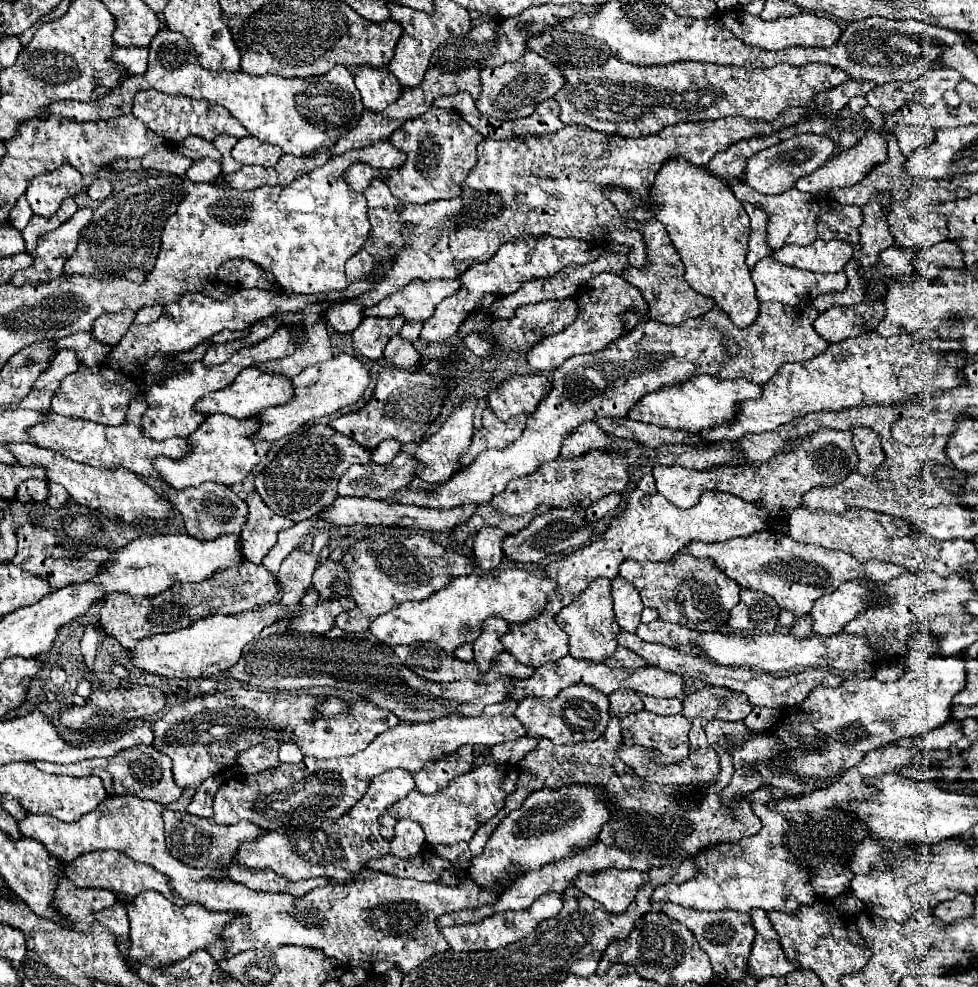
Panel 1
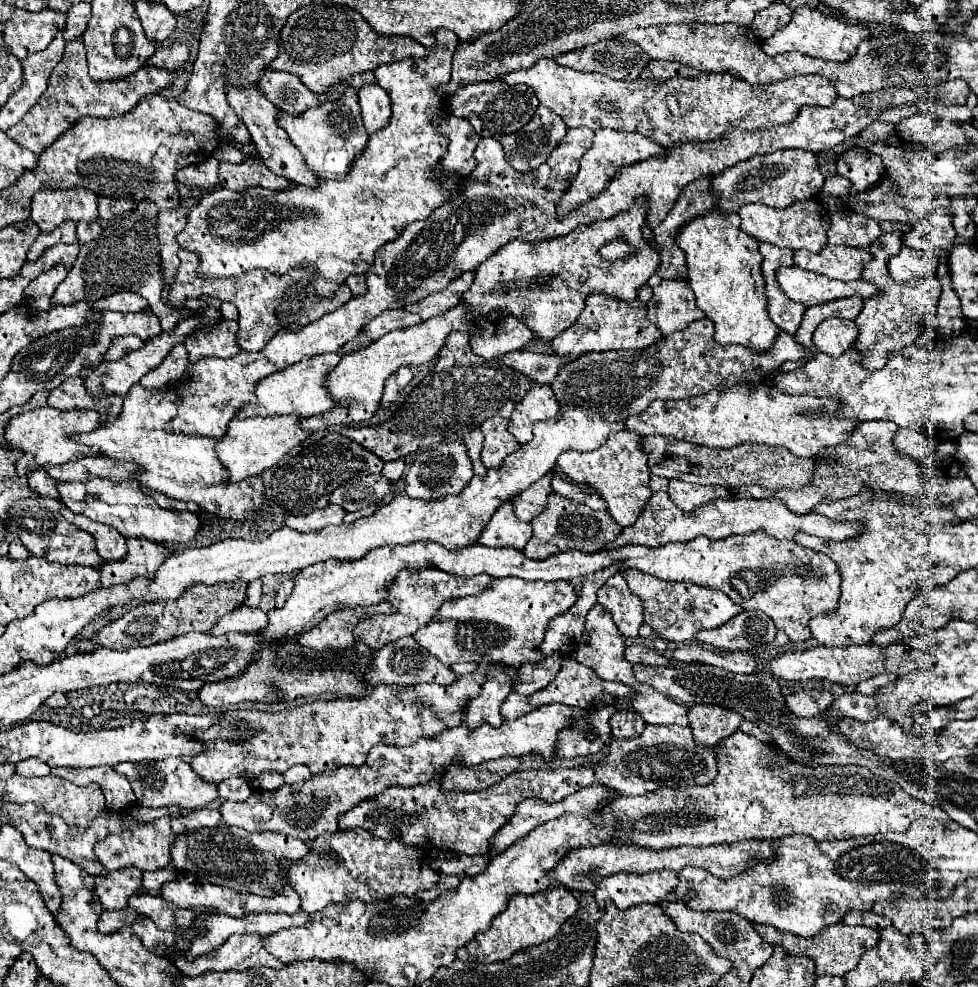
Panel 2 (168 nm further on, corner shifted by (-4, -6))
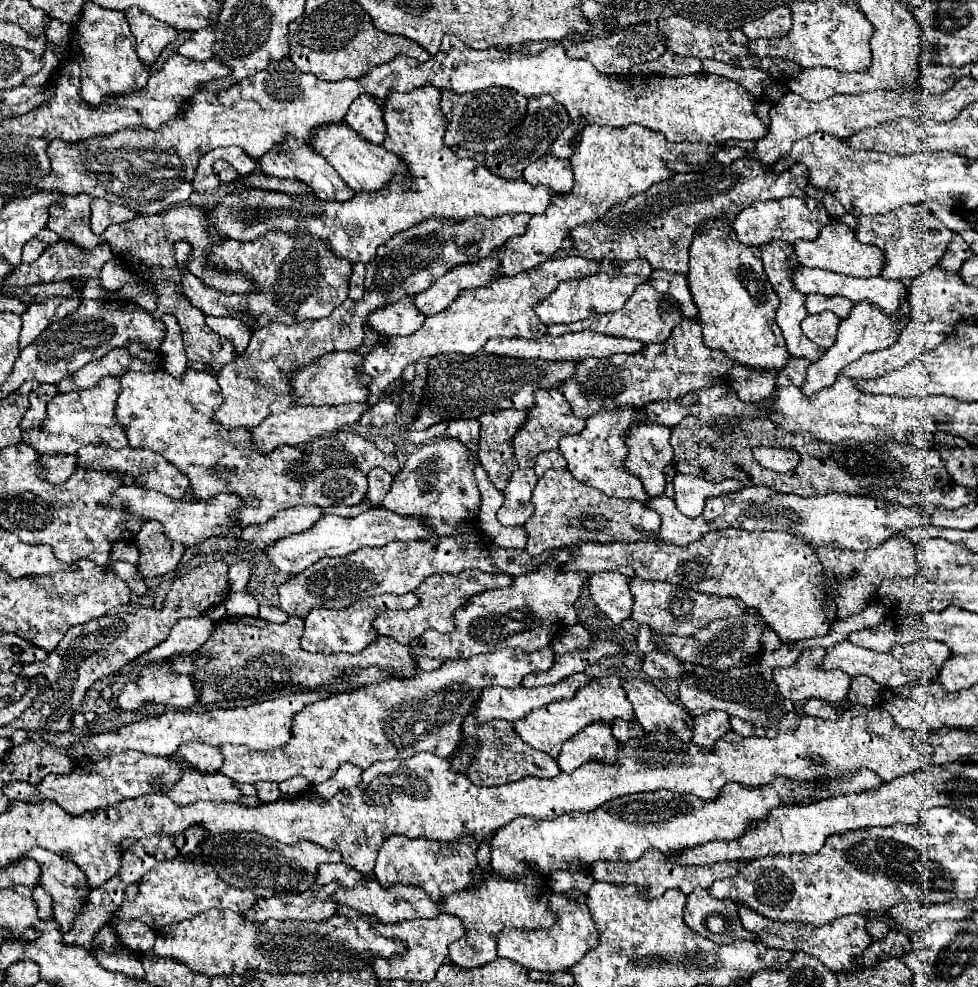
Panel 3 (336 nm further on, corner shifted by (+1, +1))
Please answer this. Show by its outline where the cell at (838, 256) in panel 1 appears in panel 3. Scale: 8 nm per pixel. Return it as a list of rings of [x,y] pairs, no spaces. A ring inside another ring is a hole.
[[[831,221],[825,225],[815,241],[797,241],[793,243],[793,251],[797,255],[797,261],[803,267],[819,267],[833,273],[853,275],[853,277],[875,277],[881,271],[881,265],[885,261],[883,251],[879,251],[875,245],[865,245],[857,241],[855,233],[849,231],[849,227]]]

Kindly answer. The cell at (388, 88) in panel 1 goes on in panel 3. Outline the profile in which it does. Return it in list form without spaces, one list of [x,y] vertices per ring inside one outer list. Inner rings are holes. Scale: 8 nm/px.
[[[359,95],[347,115],[345,121],[359,133],[365,135],[371,143],[381,145],[385,139],[385,123],[383,123],[383,111],[379,103],[373,99],[373,95]]]

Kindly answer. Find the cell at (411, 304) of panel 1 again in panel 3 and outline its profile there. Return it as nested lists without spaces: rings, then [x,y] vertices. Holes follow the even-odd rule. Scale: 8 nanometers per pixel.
[[[495,257],[481,259],[473,265],[457,265],[453,267],[453,271],[447,271],[441,279],[437,279],[433,287],[417,293],[413,297],[413,303],[423,315],[437,315],[439,311],[447,309],[453,303],[461,289],[483,287],[497,279],[499,277],[497,269],[499,263]]]

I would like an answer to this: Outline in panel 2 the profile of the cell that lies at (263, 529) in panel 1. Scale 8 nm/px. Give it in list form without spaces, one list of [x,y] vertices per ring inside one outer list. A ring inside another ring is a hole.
[[[254,580],[248,584],[248,594],[246,594],[246,606],[258,606],[260,604],[260,596],[262,596],[262,582]]]

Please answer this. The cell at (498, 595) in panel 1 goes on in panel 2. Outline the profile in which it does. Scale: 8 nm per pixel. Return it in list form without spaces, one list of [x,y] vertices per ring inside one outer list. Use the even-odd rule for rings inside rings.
[[[494,578],[490,588],[478,596],[444,602],[438,616],[430,624],[422,626],[414,638],[444,666],[476,662],[484,666],[506,664],[520,668],[526,662],[540,662],[544,658],[540,644],[548,624],[556,616],[568,612],[576,598],[576,586],[566,580],[524,582],[522,578]]]

